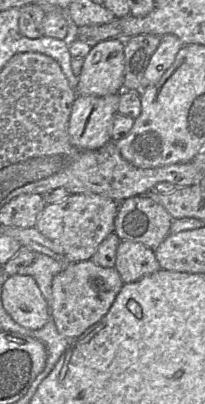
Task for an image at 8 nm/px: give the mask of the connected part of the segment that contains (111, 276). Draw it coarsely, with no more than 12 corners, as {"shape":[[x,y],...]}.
{"shape":[[90,259],[54,276],[58,332],[78,338],[108,312],[123,281]]}

